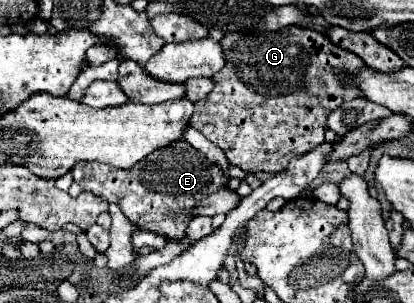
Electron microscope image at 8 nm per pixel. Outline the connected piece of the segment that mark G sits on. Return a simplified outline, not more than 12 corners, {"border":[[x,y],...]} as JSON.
{"border":[[314,29],[226,33],[190,125],[282,173],[362,97],[366,63]]}

